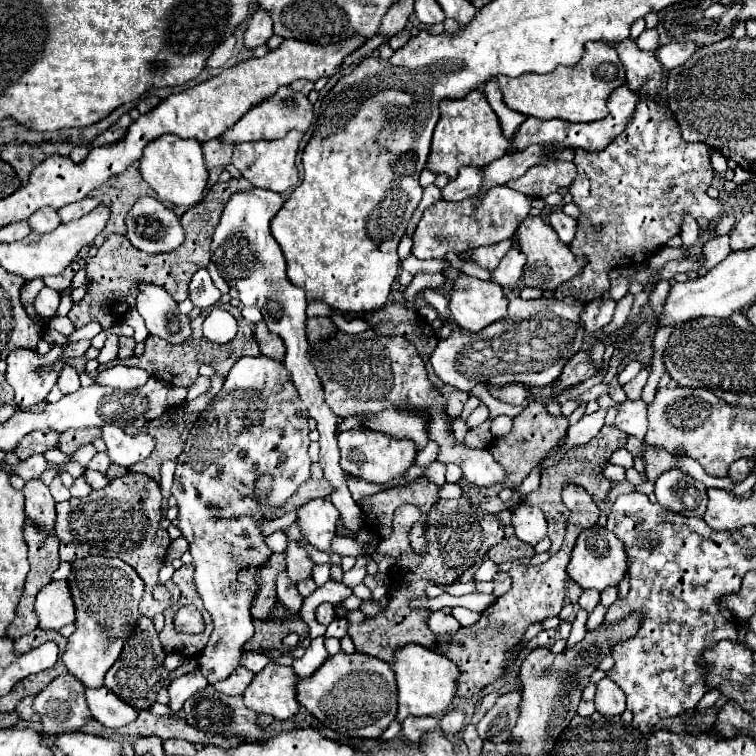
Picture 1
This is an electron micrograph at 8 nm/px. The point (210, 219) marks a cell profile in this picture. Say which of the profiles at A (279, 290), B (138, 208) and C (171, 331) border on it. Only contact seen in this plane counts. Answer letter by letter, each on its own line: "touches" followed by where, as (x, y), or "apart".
A: touches (220, 218)
B: touches (158, 252)
C: touches (156, 285)

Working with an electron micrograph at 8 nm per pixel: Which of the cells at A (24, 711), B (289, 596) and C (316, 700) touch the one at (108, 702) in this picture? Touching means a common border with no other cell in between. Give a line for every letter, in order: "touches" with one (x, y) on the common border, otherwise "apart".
A: apart
B: apart
C: apart

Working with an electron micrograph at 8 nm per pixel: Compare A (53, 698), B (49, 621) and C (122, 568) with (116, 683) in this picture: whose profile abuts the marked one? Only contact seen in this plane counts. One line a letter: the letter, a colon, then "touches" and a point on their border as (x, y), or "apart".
A: apart
B: apart
C: touches (121, 651)

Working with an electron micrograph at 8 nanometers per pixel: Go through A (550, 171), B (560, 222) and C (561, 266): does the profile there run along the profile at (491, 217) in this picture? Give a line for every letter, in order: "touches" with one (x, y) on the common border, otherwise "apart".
A: touches (519, 192)
B: apart
C: touches (519, 223)

